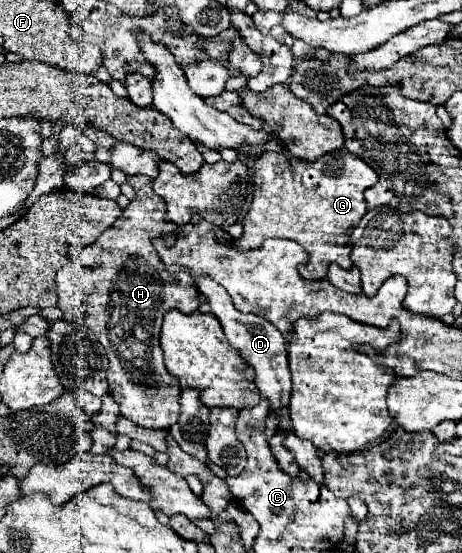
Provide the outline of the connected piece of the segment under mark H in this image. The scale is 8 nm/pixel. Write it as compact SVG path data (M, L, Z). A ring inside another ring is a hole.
M133 175L133 177L127 179L127 183L137 191L137 199L131 201L131 203L123 209L121 216L116 220L111 229L103 231L101 237L99 237L95 243L87 245L77 259L73 259L71 263L67 263L63 269L57 271L57 295L59 295L57 307L63 311L63 319L65 319L65 321L67 321L67 319L81 319L91 331L95 331L95 335L97 335L99 341L103 343L103 347L105 347L105 351L107 351L107 355L109 355L109 371L107 371L109 393L111 393L113 399L119 403L121 415L129 417L133 423L137 423L137 425L141 425L141 427L149 427L149 429L169 429L169 427L175 425L177 419L179 419L179 391L181 391L181 389L179 389L177 379L165 369L163 351L161 351L161 347L159 347L159 331L161 331L163 315L165 315L169 309L185 309L185 313L193 313L193 311L199 307L199 301L197 301L197 295L199 295L199 293L197 293L197 287L195 287L193 279L191 279L185 271L175 271L175 273L167 271L165 265L161 263L155 247L153 247L153 239L163 235L165 229L175 230L178 226L172 222L167 222L165 219L165 203L163 203L163 199L159 199L159 195L155 195L155 191L151 189L151 179L145 177L145 175ZM123 267L145 267L145 269L143 269L143 273L139 273L139 271L125 271Z

